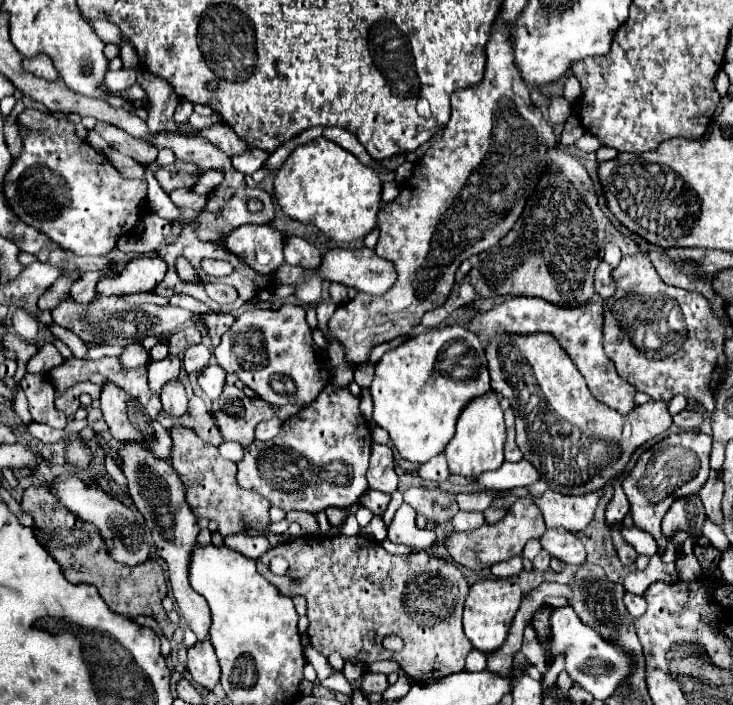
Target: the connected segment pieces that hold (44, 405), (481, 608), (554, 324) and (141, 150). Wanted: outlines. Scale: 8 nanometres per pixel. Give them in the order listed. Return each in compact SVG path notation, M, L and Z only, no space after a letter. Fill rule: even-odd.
M26 373L22 377L20 385L26 393L32 421L46 423L54 429L64 429L66 427L68 419L62 411L58 411L54 407L54 389L52 389L52 383L48 381L48 377Z
M480 579L470 587L464 607L464 633L470 643L482 651L492 653L496 651L510 629L510 623L522 603L522 591L514 579Z
M510 297L500 305L494 305L486 313L478 313L468 323L468 329L484 339L492 339L496 335L532 335L532 333L550 333L560 343L560 347L568 353L572 363L578 367L582 377L586 379L592 395L602 403L614 407L620 413L628 413L634 407L632 385L624 381L602 347L602 299L592 299L588 305L580 305L576 309L560 309L556 305L548 305L548 301L540 301L534 297Z
M96 123L94 131L106 139L106 143L114 149L118 149L120 153L136 159L138 163L154 163L156 157L158 157L158 147L150 145L148 141L144 139L138 139L114 125L108 125L108 123Z

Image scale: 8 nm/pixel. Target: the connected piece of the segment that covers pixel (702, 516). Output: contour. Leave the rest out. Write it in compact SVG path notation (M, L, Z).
M682 497L680 501L672 503L672 509L668 509L664 521L662 521L662 533L664 537L674 535L676 531L696 533L702 529L702 523L706 521L706 511L700 501L700 497Z

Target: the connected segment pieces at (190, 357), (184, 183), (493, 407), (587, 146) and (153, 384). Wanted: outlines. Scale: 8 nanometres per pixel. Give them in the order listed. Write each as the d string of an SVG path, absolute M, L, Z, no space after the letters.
M192 345L192 347L188 347L186 349L186 353L184 353L184 369L188 371L188 373L194 373L194 371L200 371L200 369L204 369L206 365L210 363L210 351L206 349L206 345Z
M158 169L154 173L154 177L160 183L162 191L170 195L174 189L192 189L200 181L202 171L194 171L194 173L182 173L182 171L180 173L172 173L168 169Z
M480 397L480 401L472 401L468 409L458 419L456 435L446 445L446 461L452 475L478 479L484 471L496 471L504 463L504 441L506 441L506 427L502 409L494 397Z
M586 133L584 137L580 137L576 143L574 143L578 149L582 149L582 151L596 151L602 143L596 139L596 137L592 137L590 133Z
M166 357L162 361L152 361L148 365L148 387L160 395L162 387L170 381L176 381L180 375L180 359L178 357Z

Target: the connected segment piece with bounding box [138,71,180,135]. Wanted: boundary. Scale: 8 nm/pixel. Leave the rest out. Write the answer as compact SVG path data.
M144 71L138 73L138 83L144 88L150 106L147 122L148 129L152 129L152 135L166 131L178 132L176 125L173 124L173 115L180 99L176 97L176 93L172 93L172 87L154 77L152 73Z

